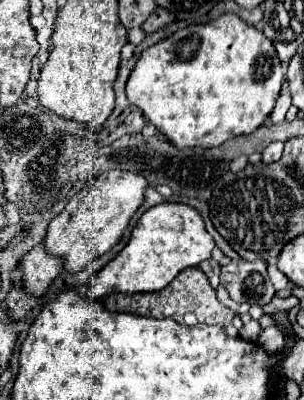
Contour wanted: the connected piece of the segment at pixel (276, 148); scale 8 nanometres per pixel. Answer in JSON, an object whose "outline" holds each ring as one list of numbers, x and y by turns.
{"outline":[[275,141,271,143,265,151,263,151,263,161,265,163,275,163,281,159,281,153,283,153,283,143,281,141]]}

